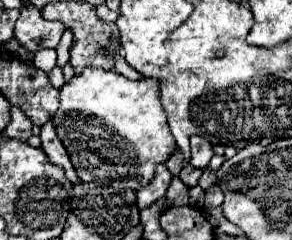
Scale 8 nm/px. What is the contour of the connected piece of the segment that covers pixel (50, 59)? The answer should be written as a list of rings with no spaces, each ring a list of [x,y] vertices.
[[[40,49],[40,51],[36,51],[32,63],[34,63],[38,69],[52,71],[52,69],[56,67],[56,49]]]

